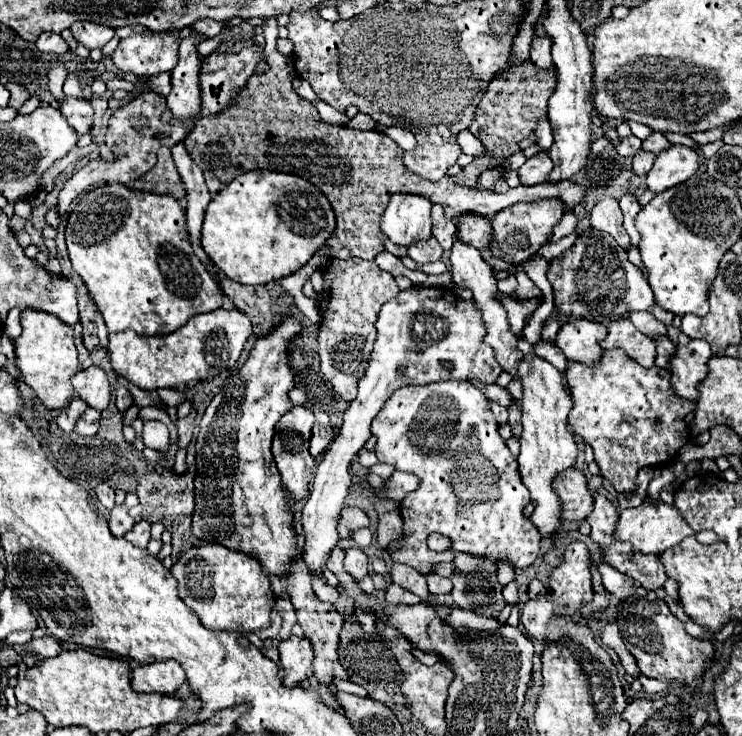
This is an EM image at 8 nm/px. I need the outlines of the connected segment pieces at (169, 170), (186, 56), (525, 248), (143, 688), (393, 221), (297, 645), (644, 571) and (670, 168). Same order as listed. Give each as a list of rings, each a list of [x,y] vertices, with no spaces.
[[[162,147],[158,151],[158,163],[156,169],[146,173],[144,177],[134,181],[134,187],[140,191],[150,191],[150,193],[160,193],[160,195],[172,195],[176,199],[184,199],[186,191],[182,185],[182,179],[176,171],[176,165],[172,161],[170,149]]]
[[[190,35],[180,41],[180,61],[172,71],[172,91],[166,97],[166,105],[174,119],[188,121],[198,115],[200,109],[200,85],[198,69],[202,67],[202,55],[198,53],[198,43],[202,39]]]
[[[546,199],[546,201],[534,201],[534,203],[518,203],[508,209],[502,209],[502,213],[496,213],[490,219],[492,231],[494,231],[494,245],[490,247],[494,257],[502,261],[510,261],[512,265],[520,265],[528,261],[532,255],[538,253],[538,249],[546,243],[546,239],[552,237],[554,225],[560,221],[566,207],[562,207],[562,201],[558,199]]]
[[[158,661],[140,665],[132,671],[132,689],[138,693],[164,693],[172,695],[186,681],[184,669],[178,661]]]
[[[396,193],[394,197],[390,197],[380,227],[392,243],[408,247],[410,243],[428,239],[432,235],[430,207],[432,203],[426,201],[426,197]]]
[[[290,635],[278,647],[284,669],[284,685],[294,687],[312,675],[312,643],[306,635]]]
[[[616,541],[612,547],[602,551],[602,555],[606,563],[610,563],[620,573],[638,581],[648,591],[660,589],[666,581],[664,565],[660,563],[660,559],[656,555],[634,553],[634,549],[626,545],[626,541]]]
[[[672,145],[668,151],[662,151],[656,157],[654,167],[646,177],[646,185],[652,193],[662,193],[686,179],[690,179],[700,165],[700,159],[694,149],[684,145]]]

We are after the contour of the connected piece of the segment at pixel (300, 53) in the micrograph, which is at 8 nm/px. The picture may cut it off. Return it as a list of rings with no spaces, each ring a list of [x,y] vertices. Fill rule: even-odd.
[[[310,9],[306,13],[292,13],[286,29],[288,39],[294,43],[296,75],[306,79],[312,85],[314,93],[338,111],[344,111],[348,105],[362,105],[362,101],[358,101],[358,93],[354,93],[350,85],[344,85],[342,75],[338,75],[338,49],[342,49],[342,37],[346,37],[350,21],[330,23],[320,17],[318,9]]]

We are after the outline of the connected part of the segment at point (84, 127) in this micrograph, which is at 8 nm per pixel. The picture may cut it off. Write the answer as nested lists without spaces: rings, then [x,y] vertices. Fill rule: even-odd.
[[[66,97],[60,103],[60,111],[64,113],[64,117],[68,119],[68,125],[72,129],[76,129],[78,135],[86,135],[92,129],[92,115],[94,109],[88,101],[84,99],[74,99],[74,97]]]

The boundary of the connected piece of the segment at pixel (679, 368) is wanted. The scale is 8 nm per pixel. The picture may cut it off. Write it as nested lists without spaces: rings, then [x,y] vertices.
[[[692,339],[688,345],[680,345],[670,359],[672,387],[678,397],[698,401],[698,383],[708,373],[708,359],[712,357],[710,345],[702,339]]]

